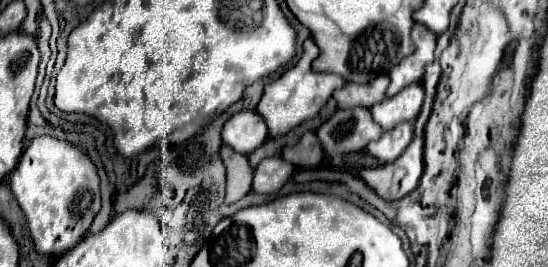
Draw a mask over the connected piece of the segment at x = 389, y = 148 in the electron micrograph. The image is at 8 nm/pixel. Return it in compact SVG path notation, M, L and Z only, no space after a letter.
M410 121L396 125L392 131L382 133L382 137L378 141L368 143L368 153L372 157L376 157L380 163L392 163L410 145L412 135L414 135L412 129L414 129L414 123L410 123Z

